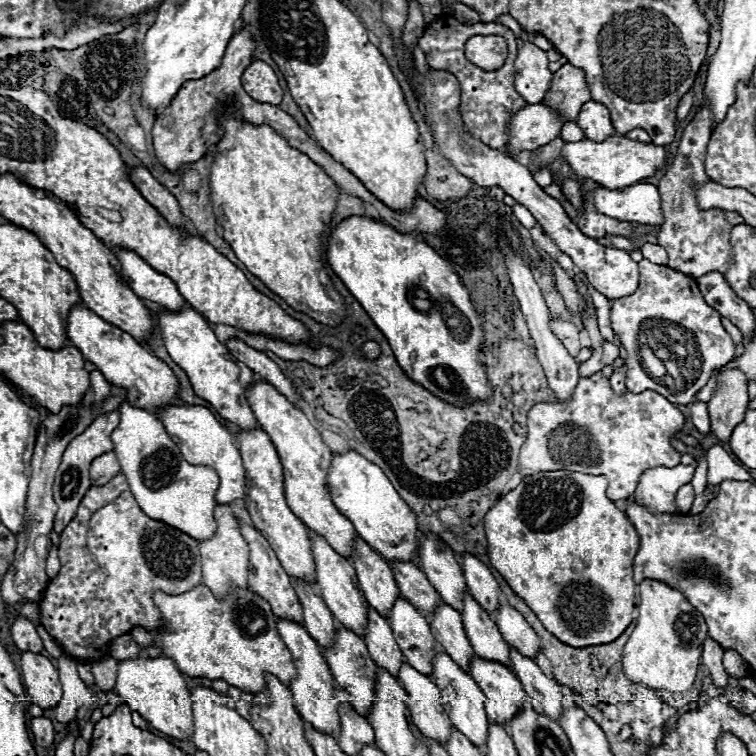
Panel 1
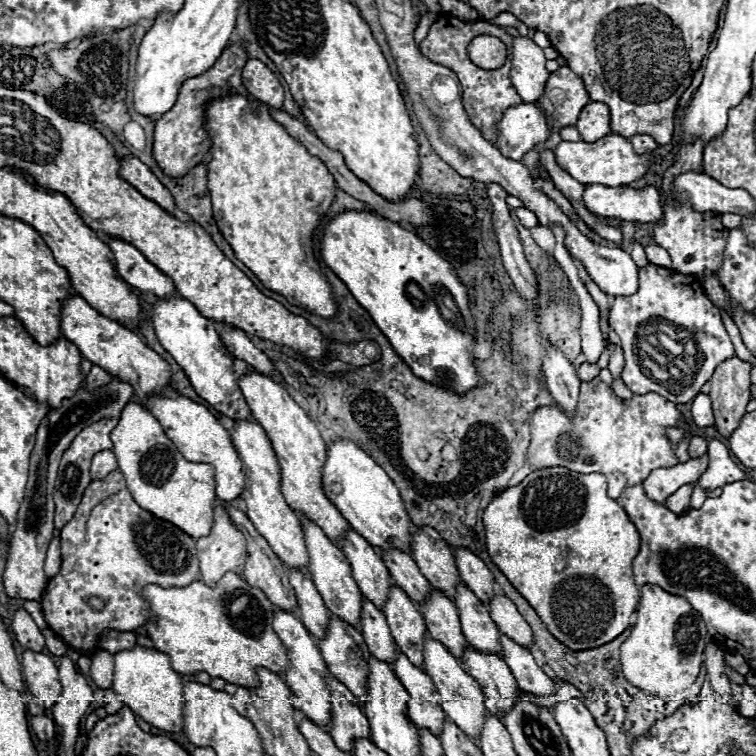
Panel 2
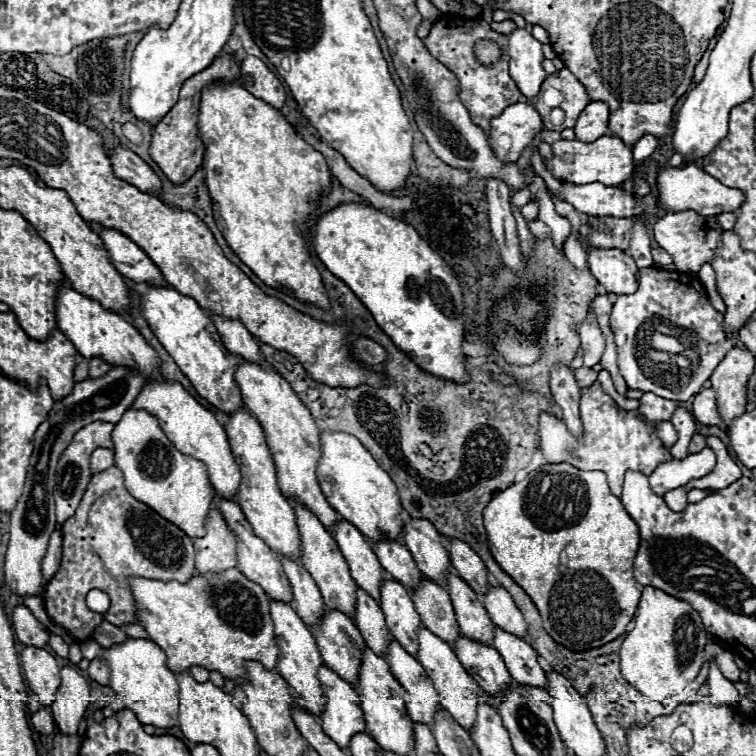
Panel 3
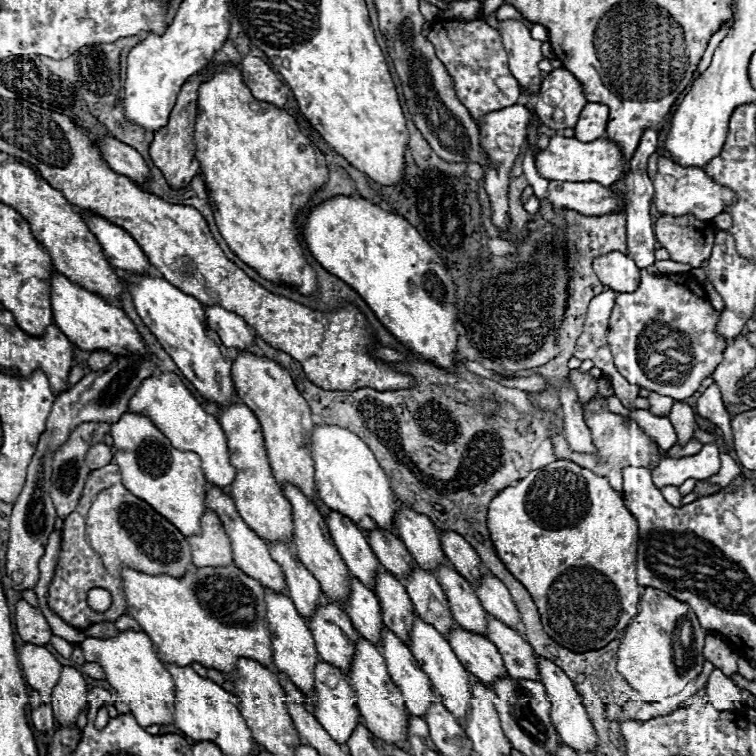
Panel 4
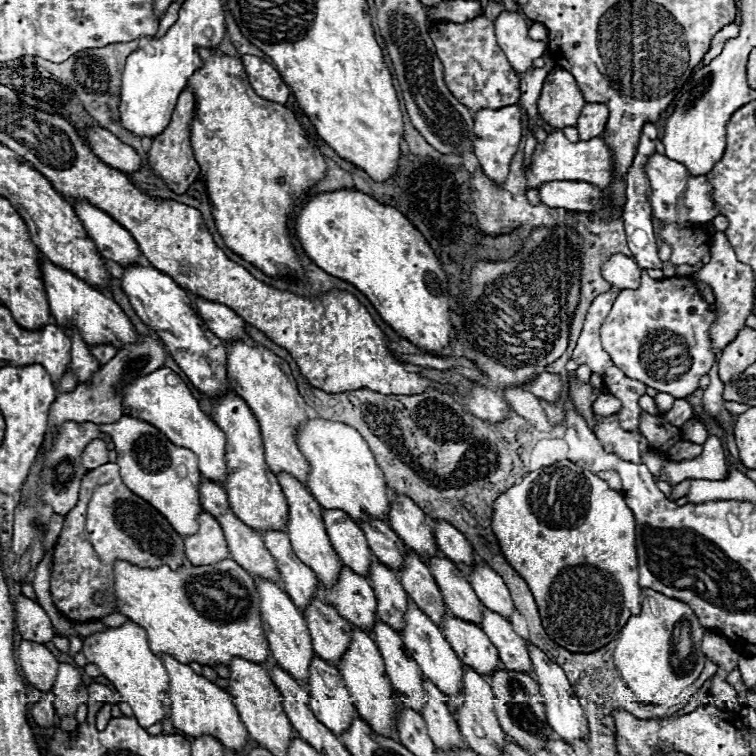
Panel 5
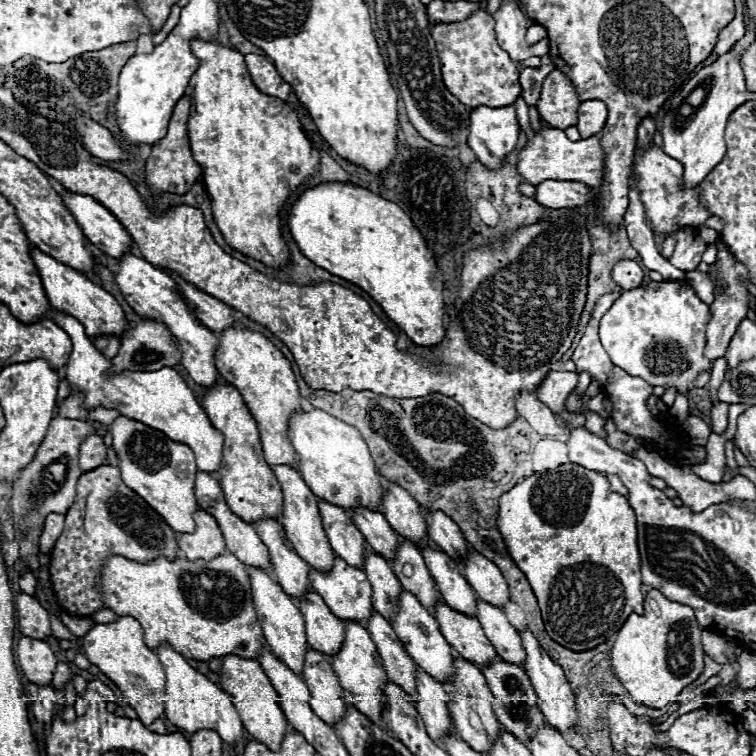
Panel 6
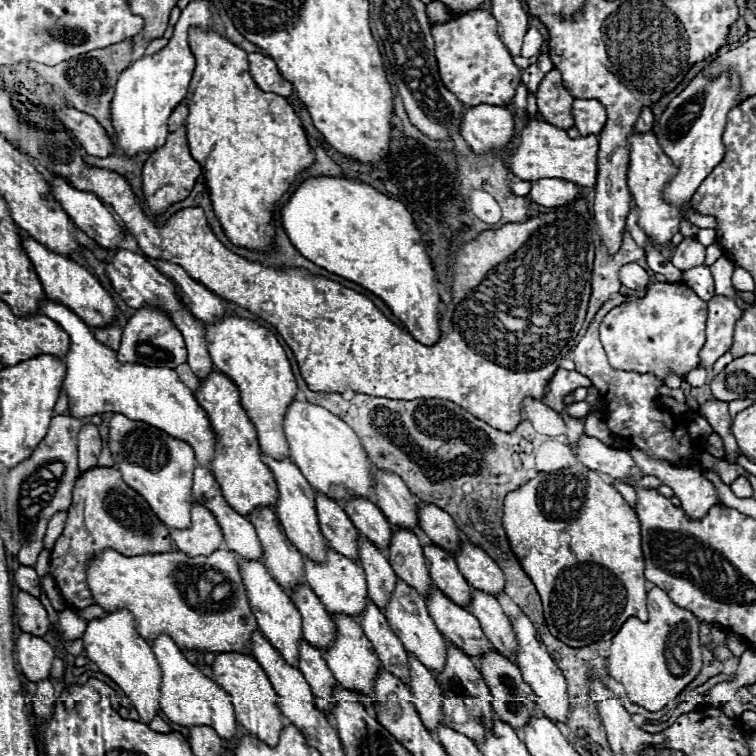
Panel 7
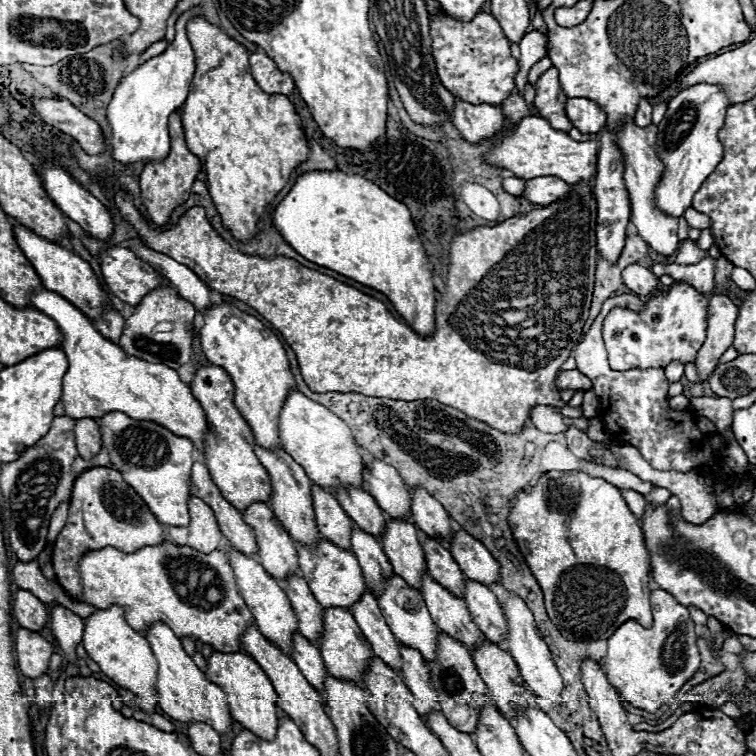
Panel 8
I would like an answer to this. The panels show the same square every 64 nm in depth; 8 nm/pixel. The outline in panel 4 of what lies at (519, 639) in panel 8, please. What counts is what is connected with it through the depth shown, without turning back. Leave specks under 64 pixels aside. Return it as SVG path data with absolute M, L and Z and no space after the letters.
M540 658L538 660L538 668L540 668L540 678L542 678L542 684L544 684L544 690L548 692L548 700L552 704L552 710L550 710L550 718L562 738L562 742L578 752L596 752L598 748L598 734L588 718L588 712L586 708L582 706L576 690L574 690L574 684L572 680L568 680L568 676L556 666L552 664L550 660L544 660Z

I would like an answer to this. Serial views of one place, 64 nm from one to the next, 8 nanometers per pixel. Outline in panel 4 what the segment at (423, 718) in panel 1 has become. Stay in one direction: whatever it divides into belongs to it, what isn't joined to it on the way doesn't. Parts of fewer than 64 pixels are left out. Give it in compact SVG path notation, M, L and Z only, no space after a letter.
M388 628L382 630L382 642L378 644L378 650L388 662L388 672L394 684L400 688L408 712L416 718L424 718L434 700L430 678L422 672L412 652Z

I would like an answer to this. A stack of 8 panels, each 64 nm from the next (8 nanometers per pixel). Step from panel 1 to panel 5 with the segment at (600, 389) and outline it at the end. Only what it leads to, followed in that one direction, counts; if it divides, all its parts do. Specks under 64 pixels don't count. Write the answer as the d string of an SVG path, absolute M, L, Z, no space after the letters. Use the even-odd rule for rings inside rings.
M664 392L656 394L656 396L654 396L654 400L656 400L658 414L666 414L666 412L672 408L672 404L674 404L674 398L672 398L670 394L664 394ZM596 416L596 426L594 426L594 436L604 444L606 452L612 452L620 456L622 460L632 460L636 464L642 464L644 452L650 452L652 446L640 432L628 432L622 430L616 416ZM600 470L600 472L598 472L598 476L600 476L600 478L604 478L604 480L608 480L608 484L610 484L610 488L612 488L612 490L622 490L620 476L618 476L618 472L616 472L616 470Z

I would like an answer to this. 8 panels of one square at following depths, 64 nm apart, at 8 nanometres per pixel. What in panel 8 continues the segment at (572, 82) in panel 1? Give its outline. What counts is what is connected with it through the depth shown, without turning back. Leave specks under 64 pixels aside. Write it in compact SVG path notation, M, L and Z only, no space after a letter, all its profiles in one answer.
M550 68L536 82L534 108L542 118L546 118L552 124L552 128L568 132L572 128L572 122L566 116L566 108L564 108L566 100L568 100L568 96L560 88L558 72L556 72L556 68Z

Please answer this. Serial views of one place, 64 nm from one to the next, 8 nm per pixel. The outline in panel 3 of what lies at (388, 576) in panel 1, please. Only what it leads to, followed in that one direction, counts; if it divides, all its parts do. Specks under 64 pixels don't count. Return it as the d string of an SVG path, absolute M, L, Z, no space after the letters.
M346 520L336 524L332 536L342 550L356 584L364 588L364 592L368 592L376 602L380 602L380 588L386 576L370 542Z

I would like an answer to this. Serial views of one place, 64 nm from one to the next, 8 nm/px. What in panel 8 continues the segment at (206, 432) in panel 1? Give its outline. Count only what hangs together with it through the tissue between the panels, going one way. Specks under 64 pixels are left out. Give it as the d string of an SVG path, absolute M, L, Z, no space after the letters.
M42 288L32 294L32 306L50 316L66 336L64 352L70 366L64 376L62 402L68 418L100 418L108 412L124 412L134 420L152 420L168 428L172 434L192 440L198 452L204 454L204 436L208 432L206 416L200 402L192 396L190 386L180 382L176 370L164 364L128 358L120 346L102 338L94 324L76 306L54 292Z

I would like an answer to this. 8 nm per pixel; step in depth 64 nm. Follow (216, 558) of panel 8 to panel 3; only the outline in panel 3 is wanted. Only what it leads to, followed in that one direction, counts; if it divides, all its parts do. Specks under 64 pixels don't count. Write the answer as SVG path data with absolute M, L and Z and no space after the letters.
M236 568L224 570L222 574L208 574L206 578L202 574L196 574L186 584L132 578L130 586L138 608L138 620L148 632L150 640L156 642L166 652L170 670L184 672L190 670L192 666L202 666L210 672L212 670L220 672L228 680L248 678L248 674L244 672L244 662L260 662L264 664L264 668L276 670L276 664L280 660L280 650L276 644L274 626L270 618L270 600L258 584L250 582Z

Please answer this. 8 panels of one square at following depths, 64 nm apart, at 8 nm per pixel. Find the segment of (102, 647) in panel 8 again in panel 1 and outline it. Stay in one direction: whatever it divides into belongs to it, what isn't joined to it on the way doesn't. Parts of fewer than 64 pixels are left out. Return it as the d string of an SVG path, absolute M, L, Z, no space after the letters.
M166 656L124 660L118 664L118 678L114 690L130 710L138 712L162 734L172 736L176 740L190 740L194 728L192 708L190 708L190 689L182 678L182 672L176 668L174 660Z

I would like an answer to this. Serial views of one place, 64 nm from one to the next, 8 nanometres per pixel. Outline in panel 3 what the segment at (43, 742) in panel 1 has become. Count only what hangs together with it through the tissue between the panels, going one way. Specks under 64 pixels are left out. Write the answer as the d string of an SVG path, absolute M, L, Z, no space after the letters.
M42 708L42 710L38 710L36 714L32 714L30 722L32 726L34 726L34 730L40 732L40 734L44 734L44 736L48 736L48 734L52 734L52 732L56 730L54 718L52 718L52 714L48 712L48 708Z

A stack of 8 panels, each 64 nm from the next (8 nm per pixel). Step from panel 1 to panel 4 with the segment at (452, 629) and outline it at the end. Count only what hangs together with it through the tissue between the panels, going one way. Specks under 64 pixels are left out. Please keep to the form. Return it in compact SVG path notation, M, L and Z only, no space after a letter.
M414 568L412 574L402 582L414 602L416 614L426 624L432 624L432 628L436 628L442 636L448 636L454 626L454 618L446 594L440 588L436 576L426 570Z

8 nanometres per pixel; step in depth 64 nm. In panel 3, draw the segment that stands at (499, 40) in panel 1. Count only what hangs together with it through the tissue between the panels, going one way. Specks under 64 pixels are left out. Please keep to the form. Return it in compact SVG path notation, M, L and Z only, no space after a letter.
M480 40L474 46L474 54L476 54L476 60L480 60L484 66L496 64L496 60L501 56L501 47L494 41Z

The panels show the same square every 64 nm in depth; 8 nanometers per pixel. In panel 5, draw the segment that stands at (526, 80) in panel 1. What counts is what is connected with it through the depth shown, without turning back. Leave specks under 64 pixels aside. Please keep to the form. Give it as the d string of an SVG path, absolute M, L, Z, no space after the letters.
M502 12L494 24L496 24L498 44L506 52L514 72L522 76L528 70L534 70L532 62L536 58L542 58L548 47L547 42L528 38L528 22L518 12L514 14Z

